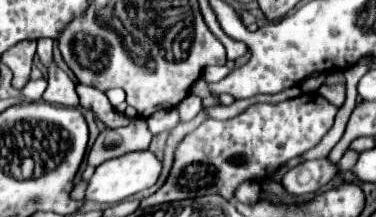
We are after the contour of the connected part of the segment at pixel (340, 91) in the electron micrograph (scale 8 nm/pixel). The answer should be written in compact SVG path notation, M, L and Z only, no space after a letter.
M330 85L330 87L320 87L318 89L318 93L324 97L324 99L328 99L332 105L336 105L336 107L342 107L344 105L344 99L346 99L346 85Z

